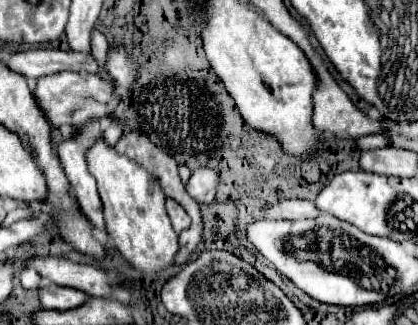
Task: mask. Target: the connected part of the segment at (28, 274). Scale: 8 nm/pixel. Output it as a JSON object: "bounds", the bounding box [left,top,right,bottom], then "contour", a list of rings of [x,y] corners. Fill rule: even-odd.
{"bounds":[21,266,41,288],"contour":[[[25,266],[25,268],[21,270],[21,284],[23,284],[25,288],[37,288],[37,286],[39,286],[39,280],[41,280],[41,276],[37,274],[37,270],[33,270],[33,268],[29,268],[29,266]]]}

